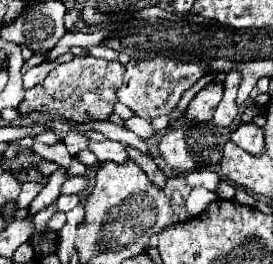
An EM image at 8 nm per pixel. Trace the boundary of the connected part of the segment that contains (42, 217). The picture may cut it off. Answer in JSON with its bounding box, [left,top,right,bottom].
[34,204,56,232]

